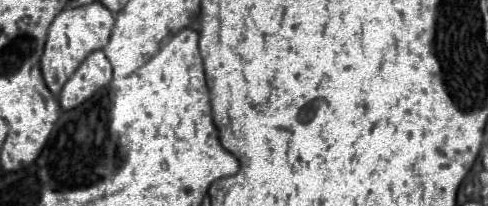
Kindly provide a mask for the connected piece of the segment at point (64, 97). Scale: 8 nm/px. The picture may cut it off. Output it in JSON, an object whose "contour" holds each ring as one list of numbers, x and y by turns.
{"contour":[[103,50,91,52,83,64,75,70,75,74,67,80,59,94,59,102,63,110,73,110,91,98,99,88,109,84,113,78,113,68]]}

